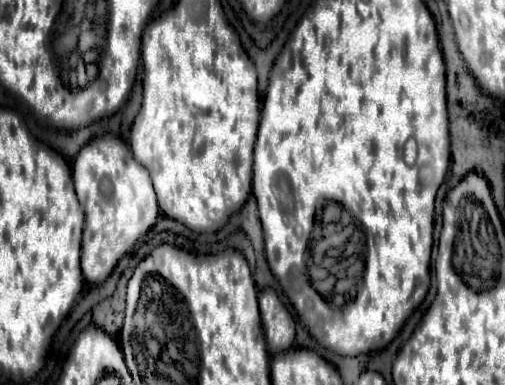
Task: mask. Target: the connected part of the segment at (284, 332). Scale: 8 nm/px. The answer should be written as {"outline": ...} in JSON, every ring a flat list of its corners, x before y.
{"outline":[[272,289,260,291,258,301,260,301,260,317,268,351,272,355,288,351,294,345,292,315,286,311,286,307,280,303,278,295]]}

